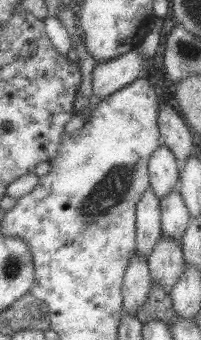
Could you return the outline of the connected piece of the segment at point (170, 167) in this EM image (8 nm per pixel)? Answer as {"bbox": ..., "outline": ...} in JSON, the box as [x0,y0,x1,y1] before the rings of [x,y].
{"bbox":[150,144,180,199],"outline":[[[162,144],[150,155],[150,187],[154,189],[158,199],[164,198],[174,189],[174,185],[180,180],[180,171],[178,161],[168,146]]]}

